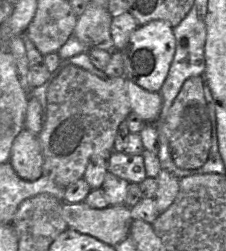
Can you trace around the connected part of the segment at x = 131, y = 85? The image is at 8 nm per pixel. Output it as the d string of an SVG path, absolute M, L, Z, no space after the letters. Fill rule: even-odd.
M126 79L126 89L131 111L146 123L155 123L162 109L160 93L147 91L129 79Z

